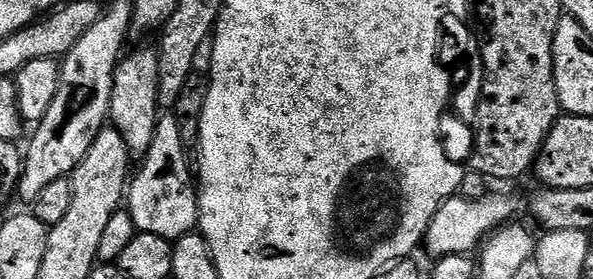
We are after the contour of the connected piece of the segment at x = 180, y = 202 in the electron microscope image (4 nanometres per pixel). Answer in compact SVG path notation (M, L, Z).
M163 113L152 148L141 159L142 167L137 167L128 186L128 209L137 233L177 240L198 230L198 188L191 159L189 162L186 157L188 151L180 136L180 124L176 124L173 113Z

